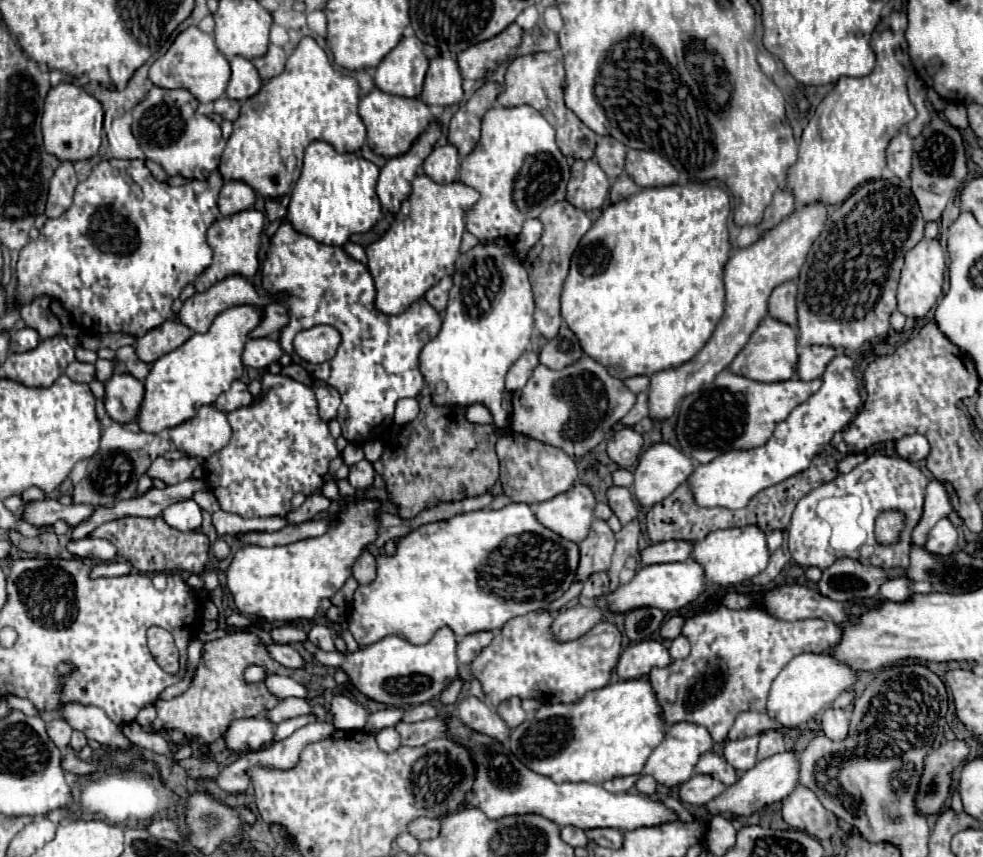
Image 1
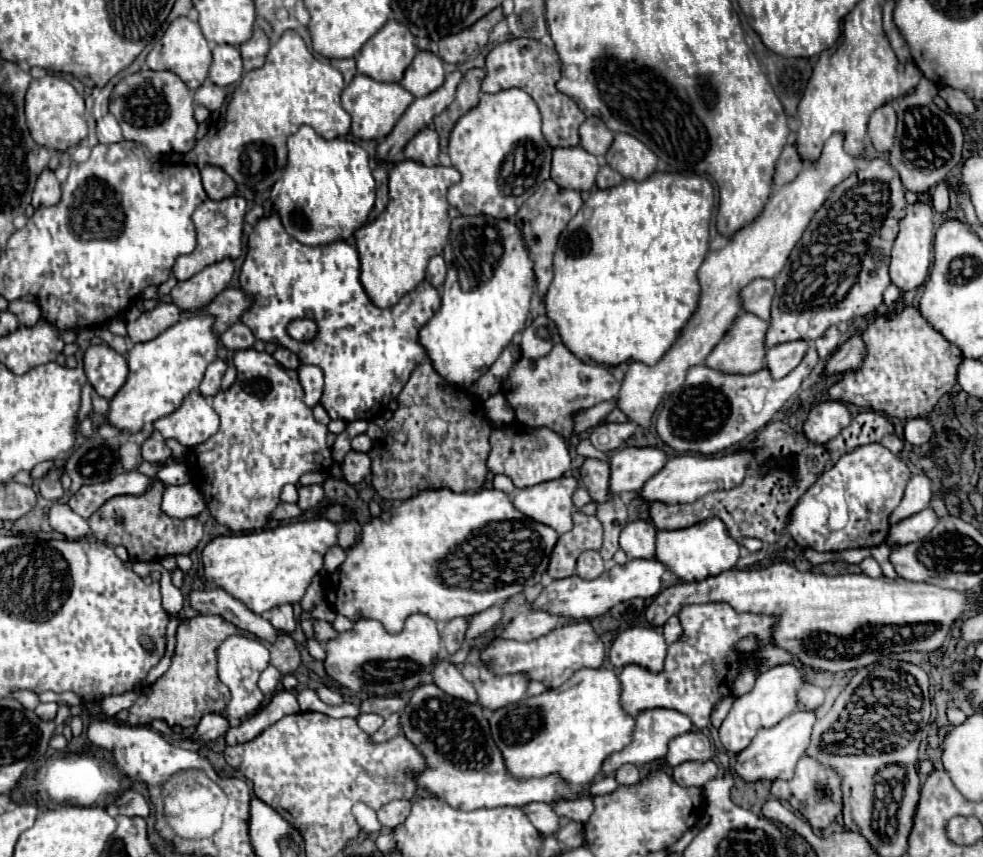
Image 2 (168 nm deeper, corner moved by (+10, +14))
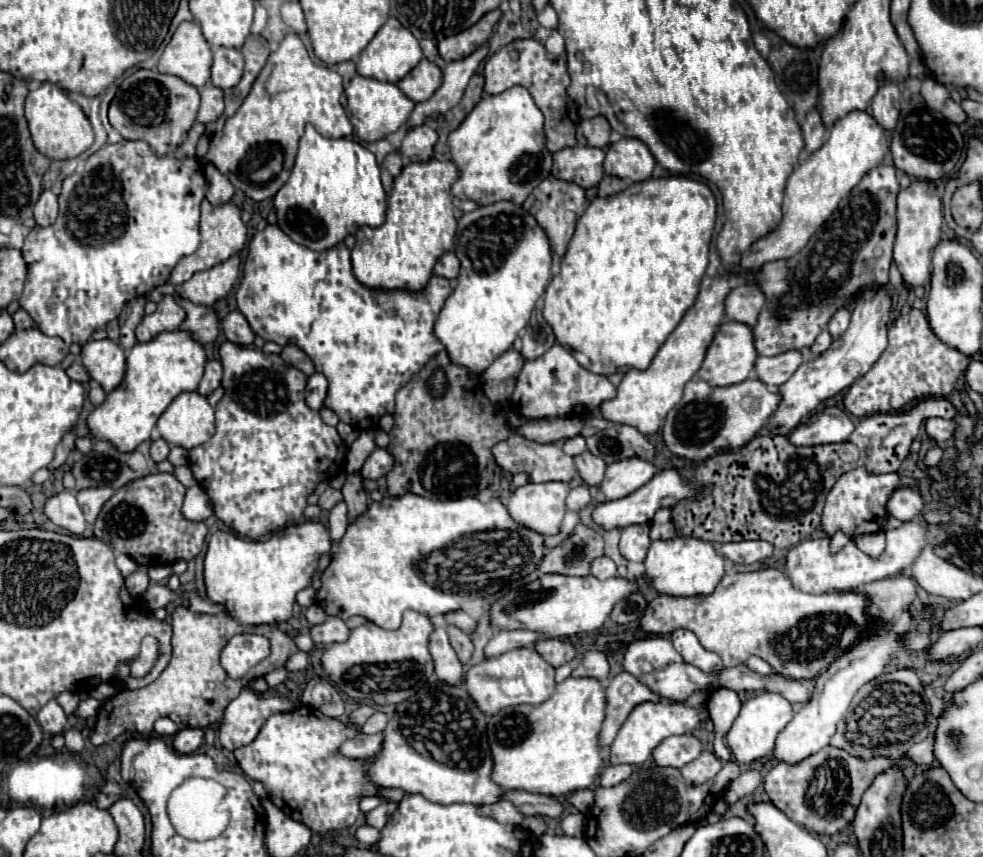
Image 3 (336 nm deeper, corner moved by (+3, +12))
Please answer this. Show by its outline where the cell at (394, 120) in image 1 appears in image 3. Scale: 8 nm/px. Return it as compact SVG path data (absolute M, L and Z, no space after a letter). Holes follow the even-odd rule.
M362 75L352 77L344 95L346 95L346 103L348 103L346 111L350 117L350 123L354 127L354 133L360 137L360 141L378 141L378 139L388 137L390 133L394 133L402 125L406 125L406 121L414 109L414 101L410 101L396 85L368 79Z

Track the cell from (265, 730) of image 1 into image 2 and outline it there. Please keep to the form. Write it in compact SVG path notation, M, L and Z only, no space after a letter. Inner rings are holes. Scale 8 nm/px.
M207 713L207 715L201 719L201 723L197 725L197 731L195 731L193 739L195 739L195 741L201 741L201 743L205 743L205 741L215 741L217 737L225 735L229 727L231 727L231 725L229 725L229 719L227 719L223 713Z

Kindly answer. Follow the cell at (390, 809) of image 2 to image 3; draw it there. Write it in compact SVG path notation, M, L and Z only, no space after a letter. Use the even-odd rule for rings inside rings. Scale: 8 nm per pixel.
M390 801L380 803L376 809L372 809L372 811L366 813L366 825L382 829L386 825L388 817L394 813L394 809L396 809L396 803L390 803Z

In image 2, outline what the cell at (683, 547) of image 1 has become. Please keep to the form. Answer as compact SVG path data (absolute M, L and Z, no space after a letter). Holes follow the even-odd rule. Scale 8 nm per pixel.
M637 519L625 525L619 537L619 545L629 559L655 557L655 539L657 539L657 529L649 521Z

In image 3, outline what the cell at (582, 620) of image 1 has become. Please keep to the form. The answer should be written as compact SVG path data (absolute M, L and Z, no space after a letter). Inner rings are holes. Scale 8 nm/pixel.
M522 629L522 631L498 631L484 647L484 657L490 659L490 657L498 657L506 651L518 649L518 647L534 647L538 637L540 637L538 633L526 631L526 629Z

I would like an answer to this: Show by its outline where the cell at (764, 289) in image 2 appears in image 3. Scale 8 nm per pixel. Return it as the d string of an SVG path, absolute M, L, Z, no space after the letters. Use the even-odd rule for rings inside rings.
M738 283L730 289L730 293L724 301L724 313L732 321L746 323L746 325L754 327L764 303L766 303L766 297L756 285Z

